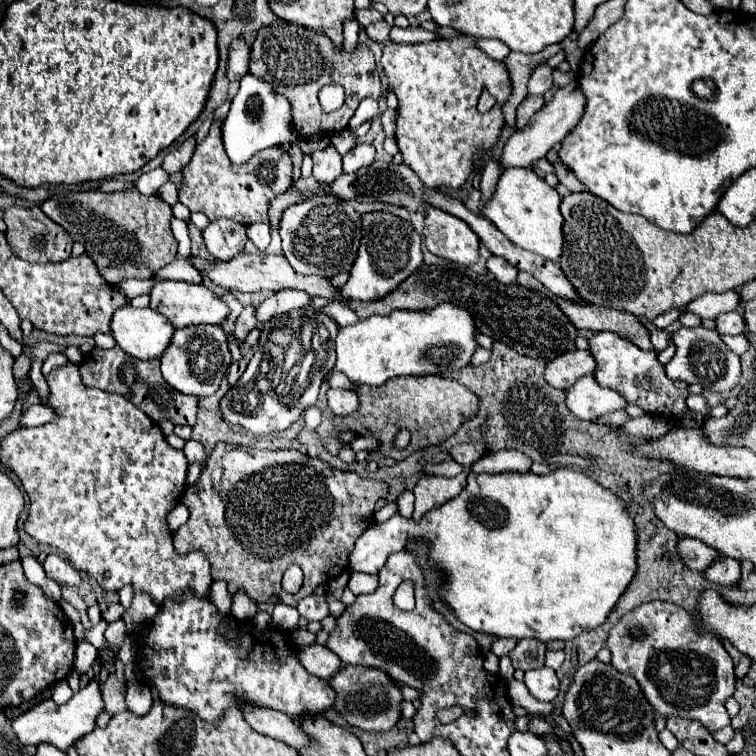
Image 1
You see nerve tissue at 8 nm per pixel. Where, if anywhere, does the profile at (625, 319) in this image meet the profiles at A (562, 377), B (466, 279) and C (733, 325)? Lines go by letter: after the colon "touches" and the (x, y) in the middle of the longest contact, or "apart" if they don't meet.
A: apart
B: touches (559, 309)
C: apart

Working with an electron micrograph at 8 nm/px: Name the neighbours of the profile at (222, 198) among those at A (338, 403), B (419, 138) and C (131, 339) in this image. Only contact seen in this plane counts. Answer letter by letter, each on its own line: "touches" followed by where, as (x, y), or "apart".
A: apart
B: apart
C: apart

